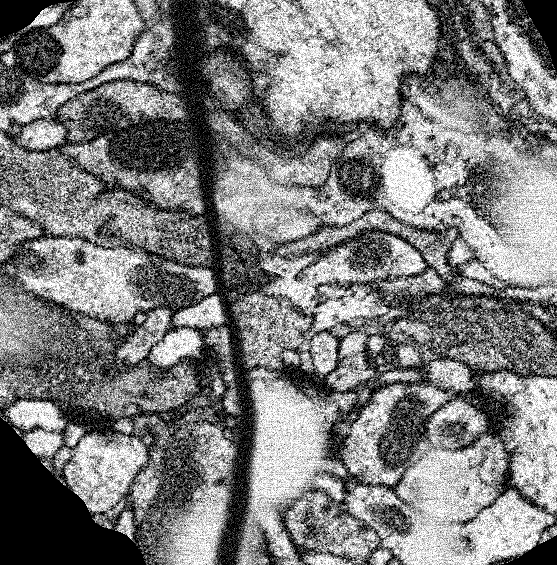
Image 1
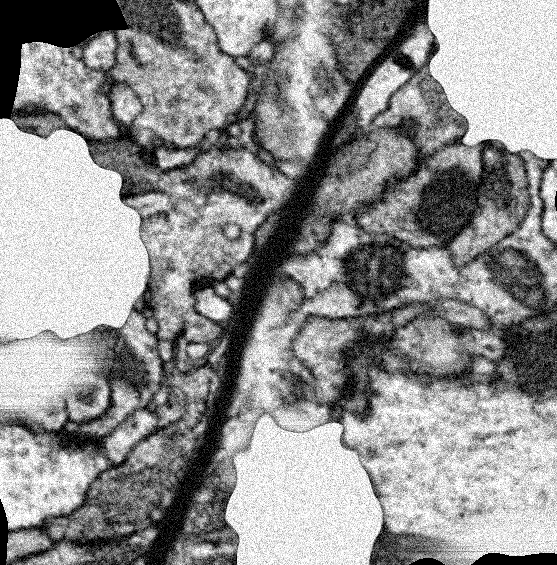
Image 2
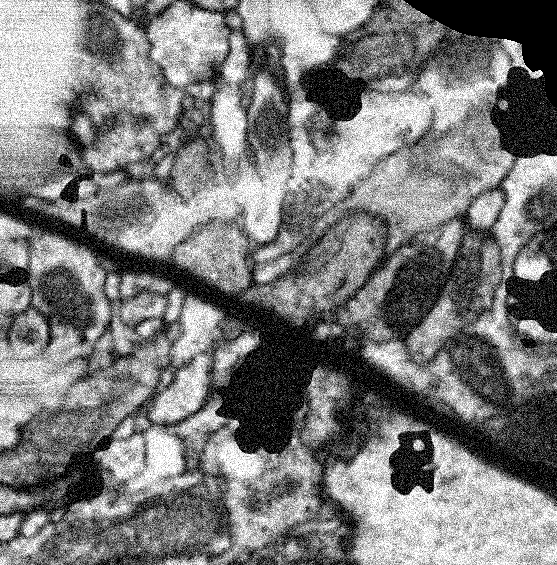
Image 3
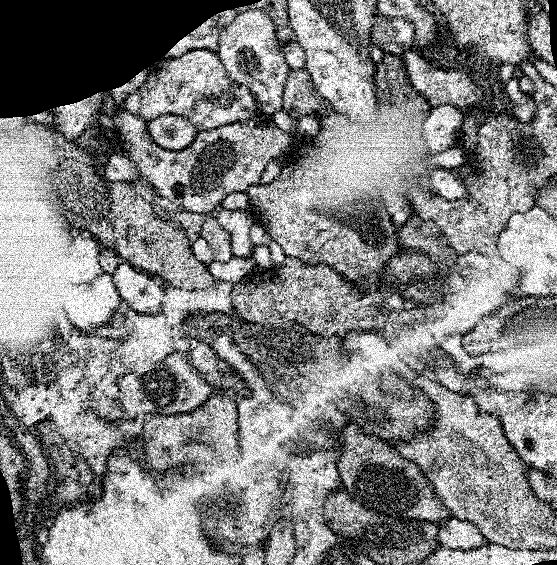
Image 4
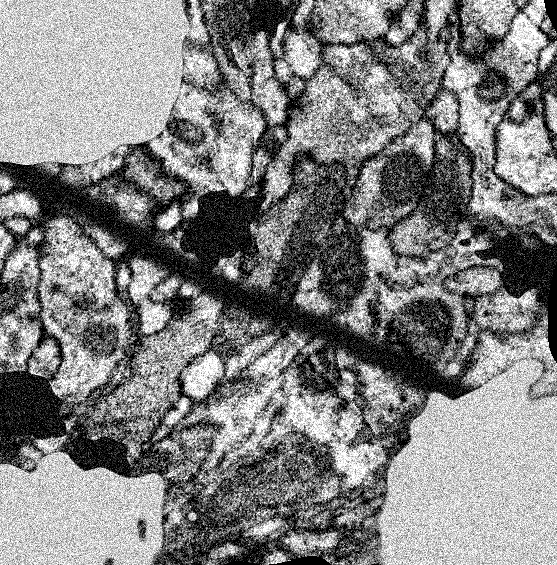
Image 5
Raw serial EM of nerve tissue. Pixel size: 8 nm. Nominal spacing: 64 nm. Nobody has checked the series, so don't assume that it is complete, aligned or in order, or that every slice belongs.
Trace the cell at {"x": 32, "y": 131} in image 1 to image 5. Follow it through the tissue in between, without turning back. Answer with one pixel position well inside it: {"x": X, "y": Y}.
{"x": 443, "y": 111}

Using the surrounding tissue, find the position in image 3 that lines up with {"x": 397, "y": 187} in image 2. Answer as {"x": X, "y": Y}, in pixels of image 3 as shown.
{"x": 372, "y": 266}

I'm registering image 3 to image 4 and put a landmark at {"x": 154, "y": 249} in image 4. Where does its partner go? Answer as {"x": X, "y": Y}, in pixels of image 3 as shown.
{"x": 136, "y": 376}

